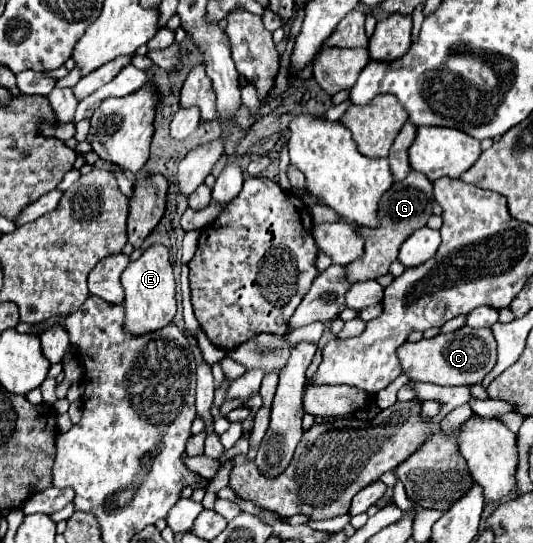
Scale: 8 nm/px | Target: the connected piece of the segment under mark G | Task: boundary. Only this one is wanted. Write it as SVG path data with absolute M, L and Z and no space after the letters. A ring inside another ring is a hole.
M411 171L403 181L397 181L389 193L381 197L379 217L381 225L377 229L357 229L357 233L365 239L365 255L351 265L347 265L349 281L365 281L377 279L389 271L389 265L397 259L401 243L417 229L427 225L427 219L433 215L433 183L417 171Z

